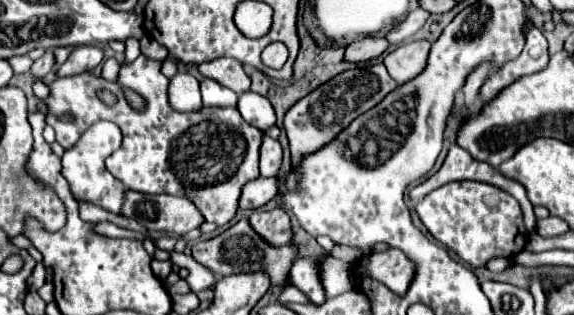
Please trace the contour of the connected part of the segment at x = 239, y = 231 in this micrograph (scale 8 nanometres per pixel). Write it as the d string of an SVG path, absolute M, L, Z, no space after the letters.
M243 218L235 226L231 226L227 232L215 236L211 240L205 240L205 242L201 240L201 242L193 244L191 256L199 264L209 268L215 276L229 276L229 274L237 274L237 272L255 272L259 268L265 268L271 276L271 284L283 284L285 286L287 276L289 276L289 268L291 268L291 260L295 258L295 248L291 244L281 246L281 248L269 246L261 236L257 236L253 232L249 222Z

